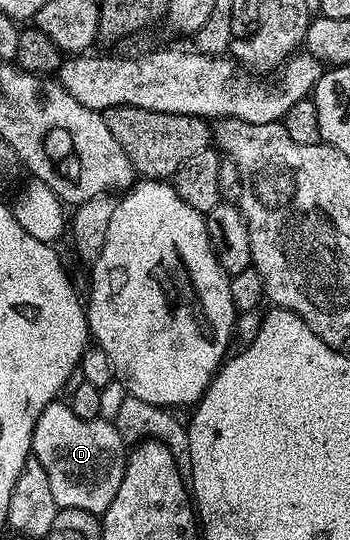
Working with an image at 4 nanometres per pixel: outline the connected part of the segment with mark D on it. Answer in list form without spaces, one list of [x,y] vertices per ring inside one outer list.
[[[53,400],[40,413],[32,432],[31,457],[45,470],[52,502],[60,508],[82,508],[102,516],[122,484],[126,443],[111,421],[103,417],[82,420],[63,401]]]

